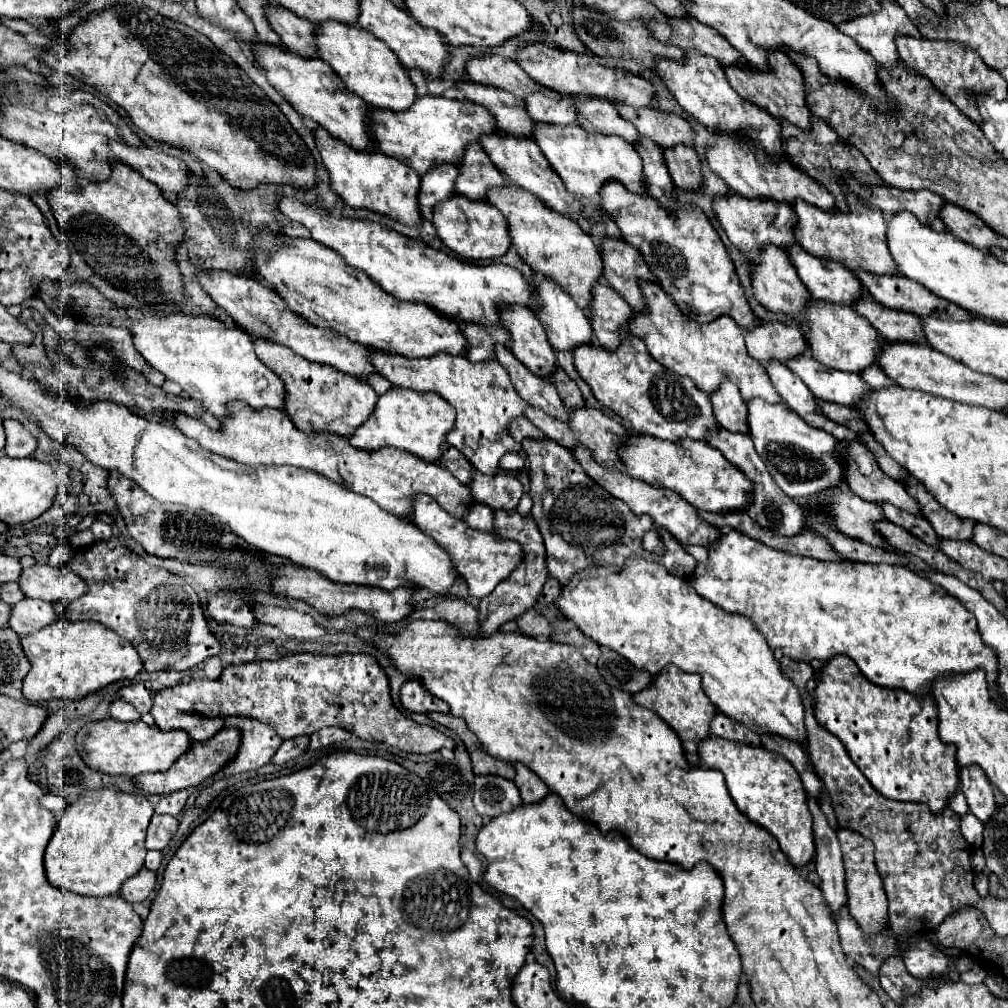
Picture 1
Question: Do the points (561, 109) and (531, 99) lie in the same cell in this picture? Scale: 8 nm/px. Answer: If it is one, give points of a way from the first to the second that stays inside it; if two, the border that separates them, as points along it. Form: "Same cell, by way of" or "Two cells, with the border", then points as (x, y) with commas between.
Same cell, by way of (554, 105)

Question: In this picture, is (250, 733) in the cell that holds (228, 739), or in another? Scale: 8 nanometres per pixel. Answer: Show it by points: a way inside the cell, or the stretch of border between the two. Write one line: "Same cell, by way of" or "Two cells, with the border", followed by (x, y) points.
Two cells, with the border (207, 781), (228, 765), (239, 751), (240, 730), (237, 730), (235, 727), (225, 726)

